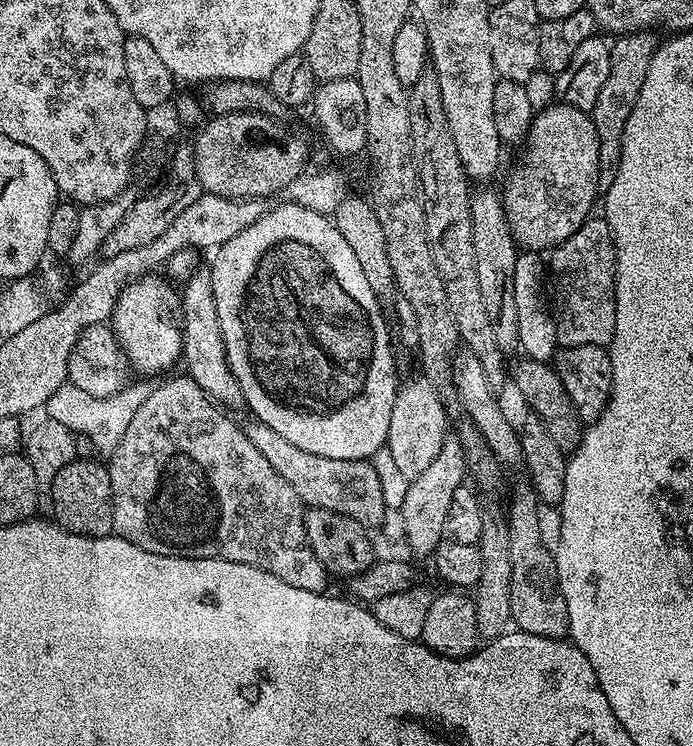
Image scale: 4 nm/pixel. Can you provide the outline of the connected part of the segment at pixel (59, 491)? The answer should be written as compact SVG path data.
M71 460L58 470L50 489L55 523L79 536L110 536L112 530L112 491L107 463L95 460Z

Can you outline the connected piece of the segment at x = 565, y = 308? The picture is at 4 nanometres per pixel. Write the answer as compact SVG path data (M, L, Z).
M603 218L585 220L566 242L551 249L550 280L556 283L554 313L559 347L611 345L616 321L616 244Z

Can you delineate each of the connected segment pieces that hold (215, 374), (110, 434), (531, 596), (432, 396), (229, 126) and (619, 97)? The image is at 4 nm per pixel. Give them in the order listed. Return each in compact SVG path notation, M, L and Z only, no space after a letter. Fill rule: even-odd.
M208 266L197 268L189 280L183 281L180 292L180 311L182 313L182 327L184 330L184 350L182 355L183 367L186 375L217 405L241 407L244 404L244 395L234 378L228 365L226 350L222 342L222 330L218 326L218 310L214 306L214 286L212 285L212 269Z
M140 378L125 385L122 391L107 398L95 398L81 390L78 386L65 383L47 399L44 407L45 417L49 420L61 422L76 434L85 435L93 439L94 446L98 447L101 455L110 456L117 448L122 436L126 434L135 411L139 409L154 394L157 381L152 378Z
M520 478L512 488L512 501L506 507L510 554L510 614L512 624L519 631L542 638L563 640L568 636L566 598L562 598L553 553L549 545L548 548L544 545L544 536L540 533L539 510L531 484L527 479Z
M427 378L412 380L408 385L397 387L394 398L394 410L390 414L390 430L386 447L394 458L401 474L406 474L408 481L418 478L430 467L430 462L442 450L448 432L448 412L435 392L433 381Z
M232 113L225 116L213 115L208 125L199 129L200 137L192 148L196 163L196 177L204 192L231 200L259 200L283 193L305 171L308 160L308 144L296 132L283 128L279 119L260 116L258 113Z
M651 31L625 32L611 41L610 74L598 93L598 102L594 102L590 113L594 122L594 130L598 134L598 154L600 155L600 186L608 189L614 182L614 174L618 170L618 162L622 154L622 138L624 123L630 118L630 110L640 97L642 82L646 82L646 70L650 70L650 58L654 58L658 47Z

